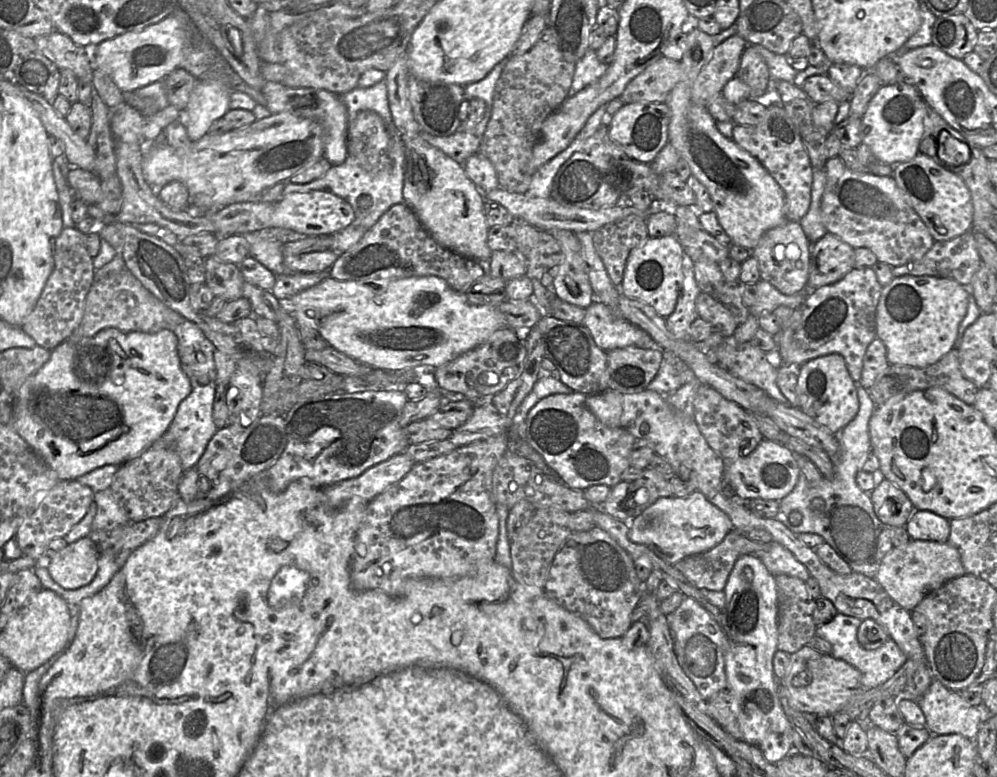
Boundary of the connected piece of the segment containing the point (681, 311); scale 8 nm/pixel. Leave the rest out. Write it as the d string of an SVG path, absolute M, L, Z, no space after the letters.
M685 256L683 259L683 286L678 297L675 310L665 318L668 330L678 339L689 340L688 332L696 320L696 298L701 292L695 280L693 261Z

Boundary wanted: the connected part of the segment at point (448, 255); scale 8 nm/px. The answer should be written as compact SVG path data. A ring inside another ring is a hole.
M405 203L391 206L359 242L338 255L329 269L331 278L360 283L379 279L436 276L445 280L454 291L464 293L483 275L483 269L477 261L439 245Z

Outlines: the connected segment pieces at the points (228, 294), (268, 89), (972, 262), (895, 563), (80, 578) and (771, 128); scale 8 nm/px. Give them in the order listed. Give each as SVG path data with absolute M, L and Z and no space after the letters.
M214 256L204 258L206 269L205 283L216 297L228 302L242 297L245 282L238 265L221 262Z
M266 81L262 88L266 108L271 114L288 112L317 122L324 131L324 157L334 166L342 164L347 158L347 108L340 95L327 90L314 88L291 88L273 81Z
M970 229L948 241L935 241L920 259L892 267L892 274L894 277L929 275L950 278L969 287L980 265L981 258Z
M912 540L893 547L880 561L875 580L900 607L912 612L922 599L945 582L965 575L960 553L948 542Z
M84 537L67 544L50 560L43 561L50 577L66 590L89 584L97 573L99 551L95 543Z
M780 103L772 104L758 124L734 124L732 133L732 140L755 157L782 188L786 219L799 222L810 205L813 168L800 133L784 107Z

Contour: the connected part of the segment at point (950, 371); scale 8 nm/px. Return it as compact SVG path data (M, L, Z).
M952 348L939 361L925 368L890 364L867 391L874 404L879 406L893 397L902 397L913 391L929 388L942 388L969 405L974 404L976 394L979 390L972 381L963 375L959 362L958 349Z

